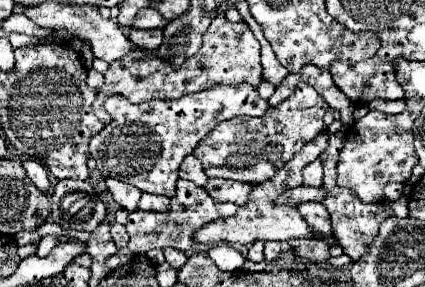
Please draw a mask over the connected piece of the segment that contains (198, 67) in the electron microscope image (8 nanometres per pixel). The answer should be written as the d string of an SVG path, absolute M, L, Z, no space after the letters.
M215 17L209 25L209 29L203 35L201 49L183 65L183 69L171 69L163 67L163 61L155 57L155 53L147 53L141 49L133 49L127 53L127 57L113 61L109 69L105 71L105 85L99 89L95 101L93 101L93 113L99 121L105 125L111 123L109 113L103 109L103 101L113 95L121 93L131 103L141 103L147 99L177 99L187 93L203 91L213 85L241 85L249 83L253 87L259 87L261 83L261 63L259 63L259 41L251 33L249 25L245 21L231 23L225 17Z

